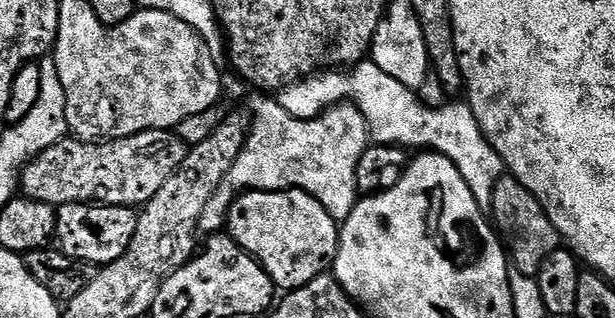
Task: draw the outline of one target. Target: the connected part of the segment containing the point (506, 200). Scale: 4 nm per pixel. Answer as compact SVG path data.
M504 174L497 182L489 216L502 239L510 265L521 270L521 274L538 277L545 258L560 251L559 231L553 226L549 214L545 214L541 202L537 202L535 195L516 176Z

